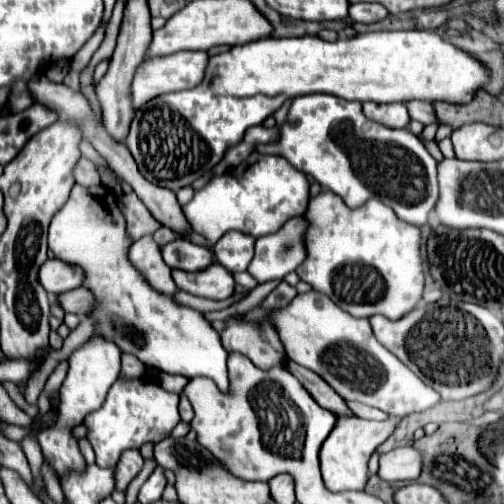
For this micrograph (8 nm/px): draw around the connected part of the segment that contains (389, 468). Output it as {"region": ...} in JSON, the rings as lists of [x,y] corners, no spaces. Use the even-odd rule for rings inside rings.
{"region":[[[415,447],[393,449],[379,459],[379,477],[385,481],[415,481],[423,467],[423,451]]]}

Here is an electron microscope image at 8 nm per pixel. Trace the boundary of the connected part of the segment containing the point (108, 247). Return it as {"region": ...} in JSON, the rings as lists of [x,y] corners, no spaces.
{"region":[[[75,185],[69,201],[53,215],[49,225],[49,249],[57,259],[79,265],[85,271],[85,287],[97,295],[93,315],[99,319],[99,327],[95,333],[115,341],[123,353],[137,355],[145,365],[187,379],[213,379],[219,391],[227,393],[229,353],[223,349],[219,333],[199,311],[181,307],[171,297],[149,287],[127,259],[131,241],[125,237],[125,221],[121,217],[113,195],[91,197],[85,187]]]}

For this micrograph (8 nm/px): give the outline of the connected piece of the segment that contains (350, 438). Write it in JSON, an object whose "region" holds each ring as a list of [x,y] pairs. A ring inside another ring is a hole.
{"region":[[[339,417],[333,431],[321,447],[321,479],[331,493],[339,491],[365,491],[369,471],[367,461],[371,453],[391,437],[401,417],[387,417],[385,421],[365,421],[359,417]]]}

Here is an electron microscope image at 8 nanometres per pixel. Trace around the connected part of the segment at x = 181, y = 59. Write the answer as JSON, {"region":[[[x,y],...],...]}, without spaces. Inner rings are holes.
{"region":[[[179,51],[179,53],[167,55],[167,57],[157,57],[155,61],[153,59],[145,61],[137,69],[135,79],[133,79],[133,85],[131,85],[135,109],[141,107],[141,105],[145,105],[147,101],[159,97],[159,95],[197,87],[203,81],[203,77],[205,77],[207,65],[209,65],[209,55],[205,51]]]}

